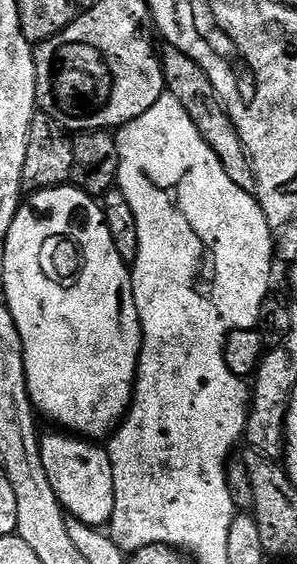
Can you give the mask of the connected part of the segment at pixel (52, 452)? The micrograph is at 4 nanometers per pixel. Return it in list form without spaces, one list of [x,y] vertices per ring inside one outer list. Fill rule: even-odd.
[[[52,431],[49,435],[41,436],[40,439],[40,454],[42,455],[42,467],[46,467],[46,475],[50,475],[50,487],[54,487],[54,495],[58,495],[60,505],[64,508],[64,512],[68,514],[69,518],[81,521],[93,527],[107,526],[108,522],[112,520],[112,512],[114,511],[114,467],[110,463],[110,455],[107,448],[103,444],[93,443],[91,440],[85,439],[79,435],[69,435],[64,431]]]

